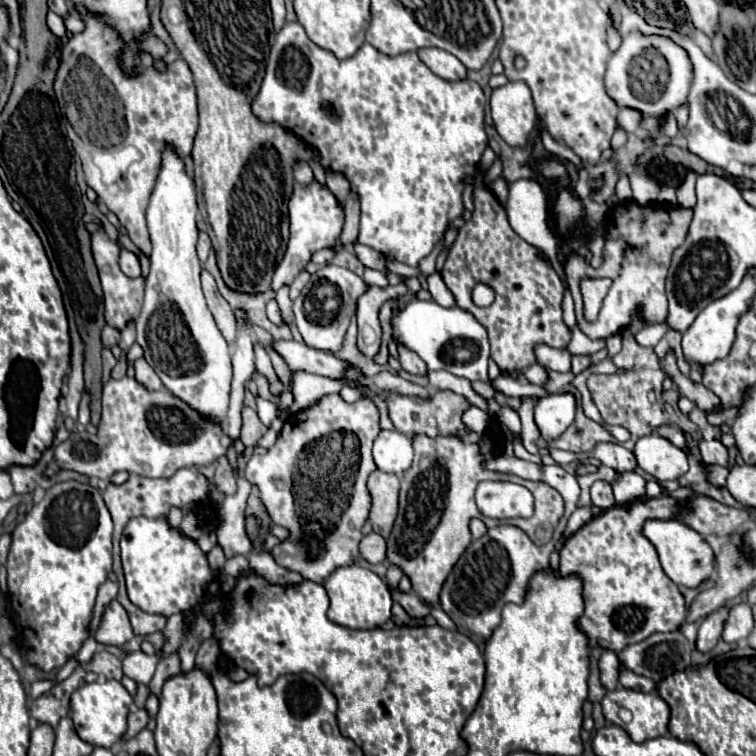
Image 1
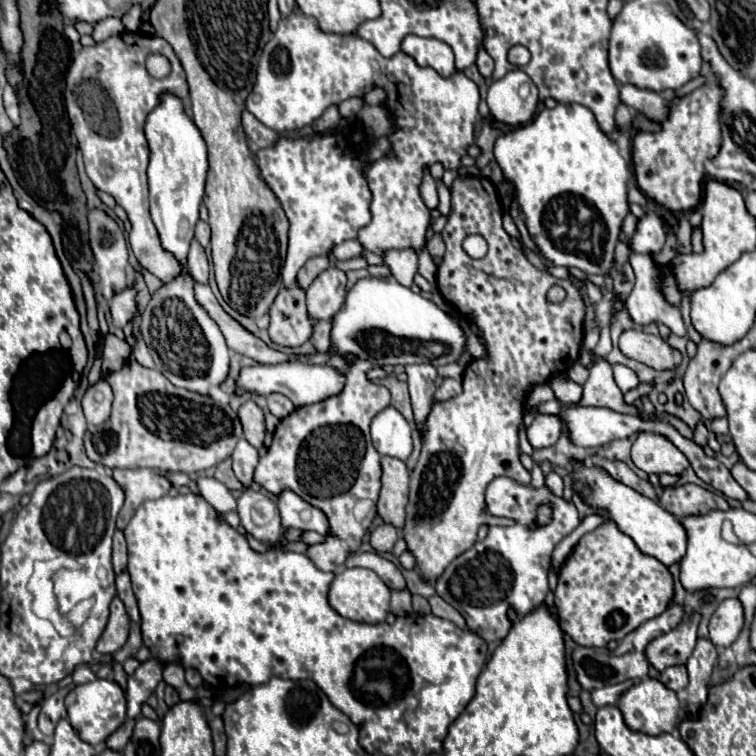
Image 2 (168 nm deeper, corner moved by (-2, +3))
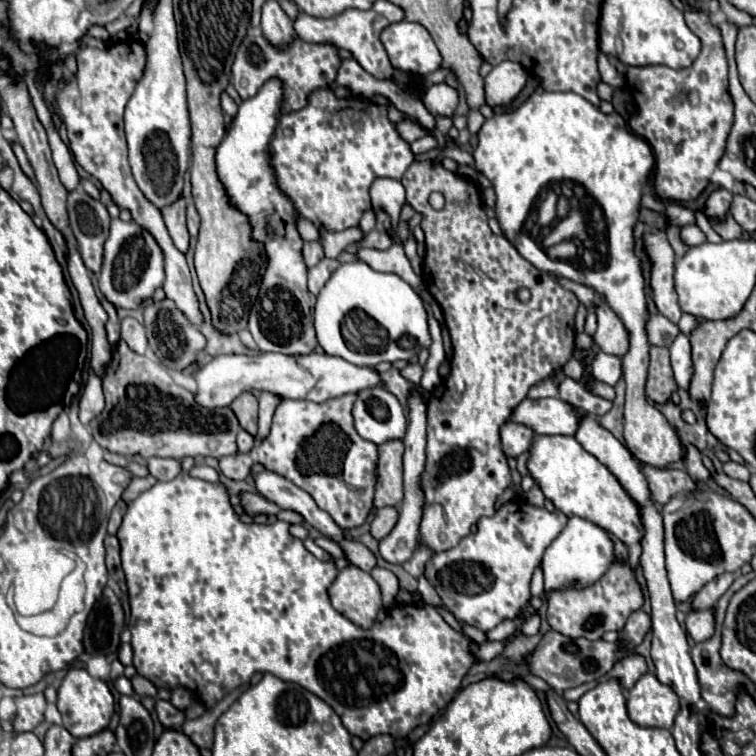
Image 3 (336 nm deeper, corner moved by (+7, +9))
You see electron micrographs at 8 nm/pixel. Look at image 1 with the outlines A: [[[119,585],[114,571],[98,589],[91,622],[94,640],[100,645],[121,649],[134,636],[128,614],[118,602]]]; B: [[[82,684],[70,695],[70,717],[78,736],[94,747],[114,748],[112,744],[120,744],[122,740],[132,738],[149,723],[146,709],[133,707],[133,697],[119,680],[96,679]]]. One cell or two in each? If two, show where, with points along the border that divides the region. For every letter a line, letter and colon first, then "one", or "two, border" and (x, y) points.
A: two, border (116, 599), (113, 599), (102, 610), (98, 625), (92, 632)
B: two, border (133, 707), (126, 716), (126, 728), (122, 735), (123, 739)

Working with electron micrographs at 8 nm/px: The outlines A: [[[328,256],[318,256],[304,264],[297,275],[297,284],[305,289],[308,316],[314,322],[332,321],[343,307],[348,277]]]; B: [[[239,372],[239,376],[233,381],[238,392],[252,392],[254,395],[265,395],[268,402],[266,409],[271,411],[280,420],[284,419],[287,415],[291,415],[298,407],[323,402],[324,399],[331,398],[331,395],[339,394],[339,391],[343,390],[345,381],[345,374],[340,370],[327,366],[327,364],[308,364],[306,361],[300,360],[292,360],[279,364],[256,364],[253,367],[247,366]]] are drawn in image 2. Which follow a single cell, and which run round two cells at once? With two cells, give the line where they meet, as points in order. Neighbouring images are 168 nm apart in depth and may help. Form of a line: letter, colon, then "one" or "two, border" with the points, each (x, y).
A: two, border (332, 265), (325, 268), (306, 289)
B: two, border (266, 396), (272, 392), (284, 394), (297, 407)

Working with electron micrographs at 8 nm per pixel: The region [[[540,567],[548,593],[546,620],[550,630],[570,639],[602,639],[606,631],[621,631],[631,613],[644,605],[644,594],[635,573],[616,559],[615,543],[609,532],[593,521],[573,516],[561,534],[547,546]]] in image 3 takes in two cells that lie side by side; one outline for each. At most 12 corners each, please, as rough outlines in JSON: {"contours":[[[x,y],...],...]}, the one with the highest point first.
{"contours":[[[568,518],[540,563],[545,593],[591,586],[615,561],[609,532]],[[616,559],[600,581],[548,593],[550,630],[570,639],[621,631],[644,605]]]}

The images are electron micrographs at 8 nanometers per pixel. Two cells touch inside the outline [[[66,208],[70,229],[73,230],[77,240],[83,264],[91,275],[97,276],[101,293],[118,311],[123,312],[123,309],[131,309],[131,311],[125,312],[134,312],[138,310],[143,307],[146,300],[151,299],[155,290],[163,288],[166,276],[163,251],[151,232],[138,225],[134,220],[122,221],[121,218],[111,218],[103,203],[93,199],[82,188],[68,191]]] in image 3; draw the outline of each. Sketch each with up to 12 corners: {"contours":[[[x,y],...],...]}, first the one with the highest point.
{"contours":[[[82,188],[66,208],[81,260],[96,276],[112,218]],[[112,218],[96,276],[134,312],[163,288],[163,251],[134,220]]]}

